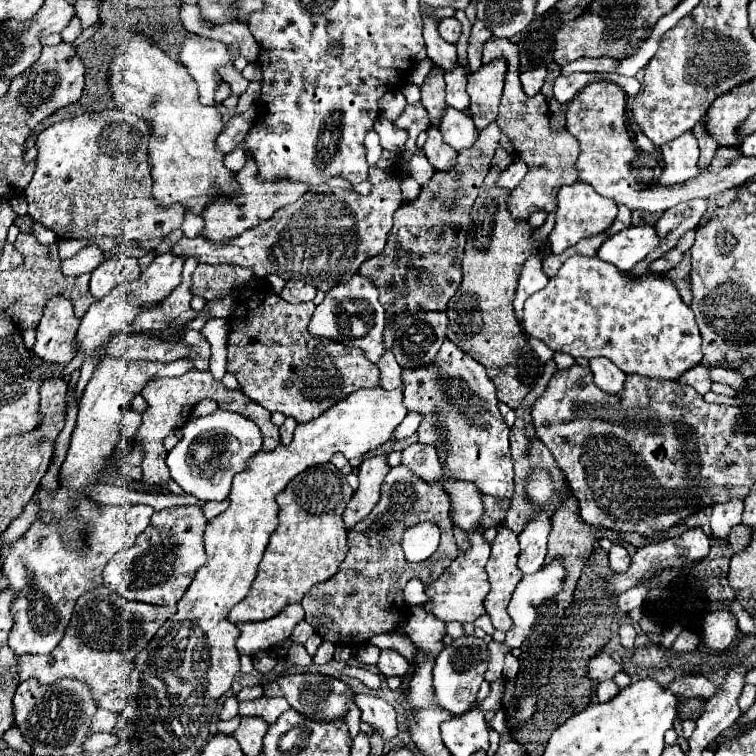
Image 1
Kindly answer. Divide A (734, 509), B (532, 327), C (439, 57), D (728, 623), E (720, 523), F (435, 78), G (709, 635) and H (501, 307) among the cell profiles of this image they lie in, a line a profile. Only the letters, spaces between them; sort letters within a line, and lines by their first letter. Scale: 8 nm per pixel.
A E
B
C
D G
F
H

